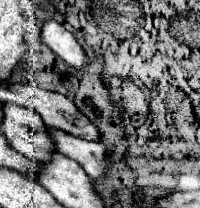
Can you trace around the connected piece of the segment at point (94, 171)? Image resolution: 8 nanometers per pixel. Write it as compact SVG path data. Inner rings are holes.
M49 129L49 137L53 139L55 149L67 155L69 159L75 159L91 179L99 179L105 175L107 149L101 141L89 141L83 137L75 137L71 133L63 133L61 129Z

